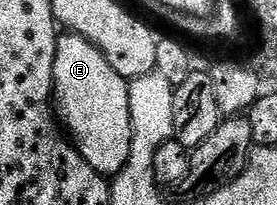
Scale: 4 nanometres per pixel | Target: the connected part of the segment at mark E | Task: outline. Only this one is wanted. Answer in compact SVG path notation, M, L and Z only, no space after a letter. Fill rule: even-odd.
M62 34L58 37L56 58L54 59L54 91L56 108L62 111L66 124L70 127L69 135L78 153L96 170L107 178L118 175L118 171L128 162L132 146L132 122L130 121L130 86L127 77L116 74L96 46L92 46L83 36Z

